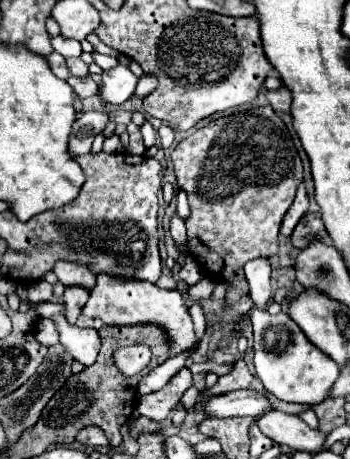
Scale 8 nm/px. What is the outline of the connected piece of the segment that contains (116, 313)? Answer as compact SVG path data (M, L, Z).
M107 274L97 276L97 286L83 308L85 316L101 318L105 326L139 326L155 324L165 330L169 340L169 356L177 356L187 350L197 350L199 340L193 330L193 322L183 296L177 290L161 290L155 284L139 280L117 280Z

